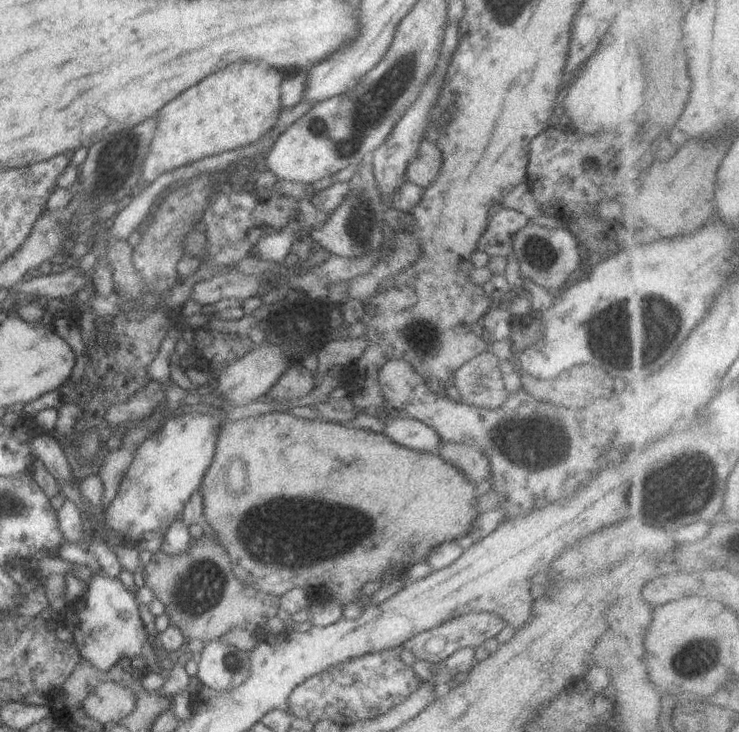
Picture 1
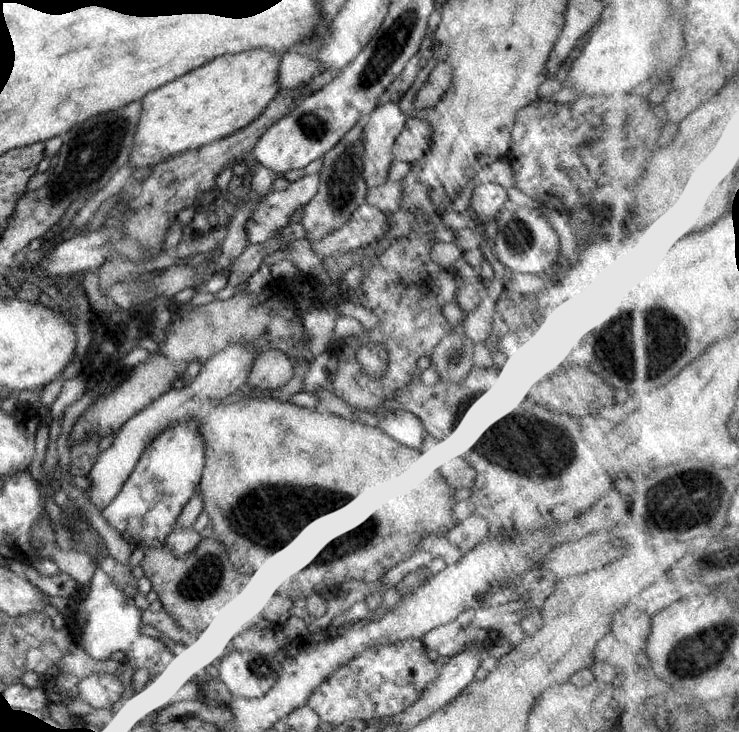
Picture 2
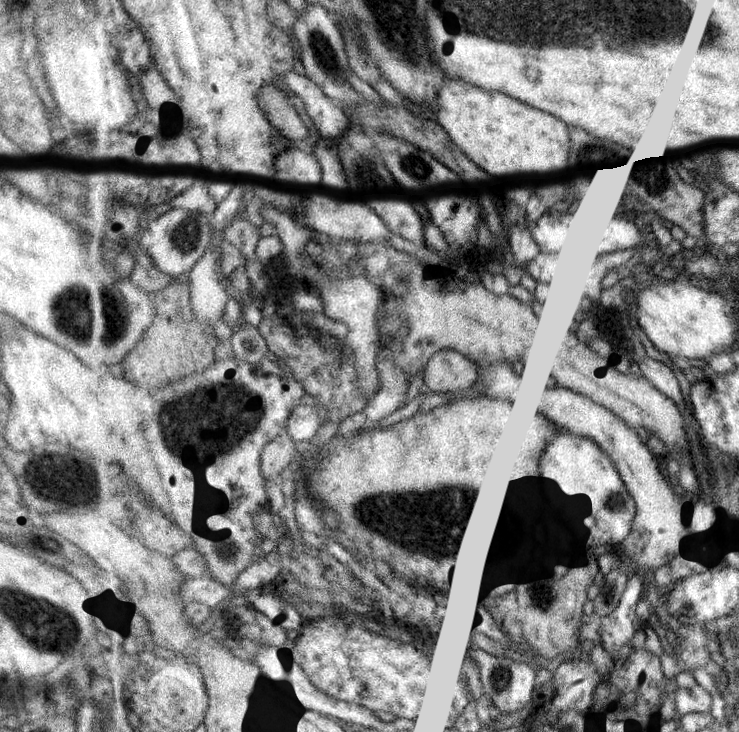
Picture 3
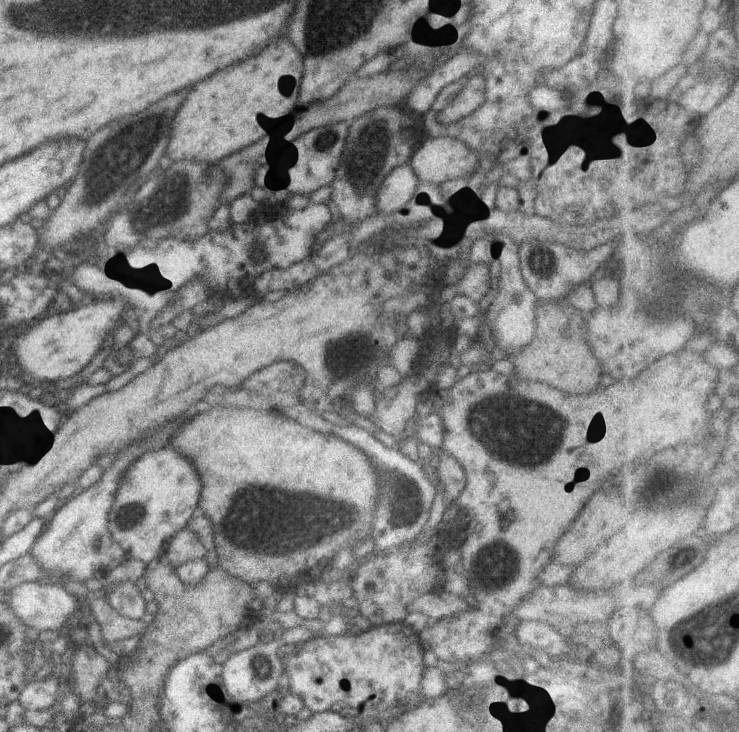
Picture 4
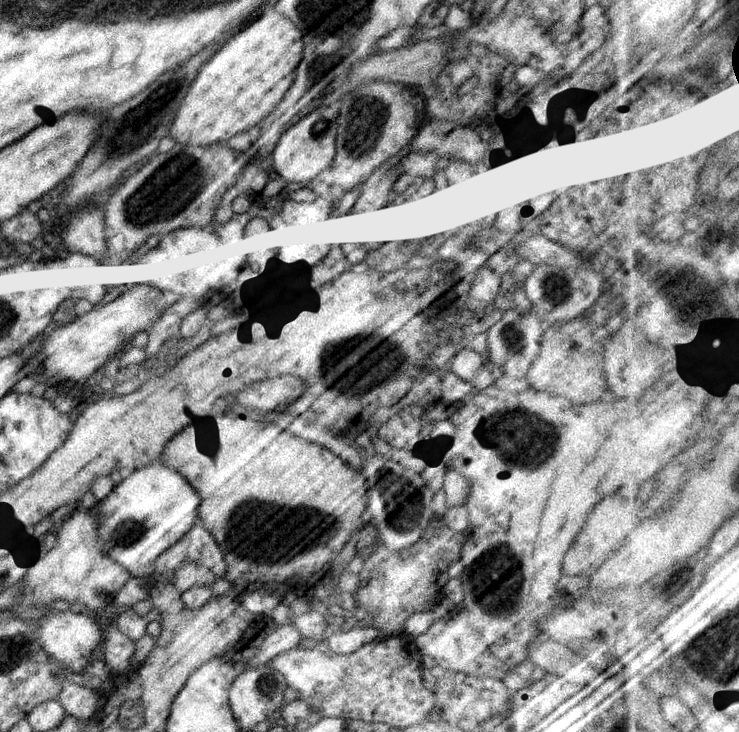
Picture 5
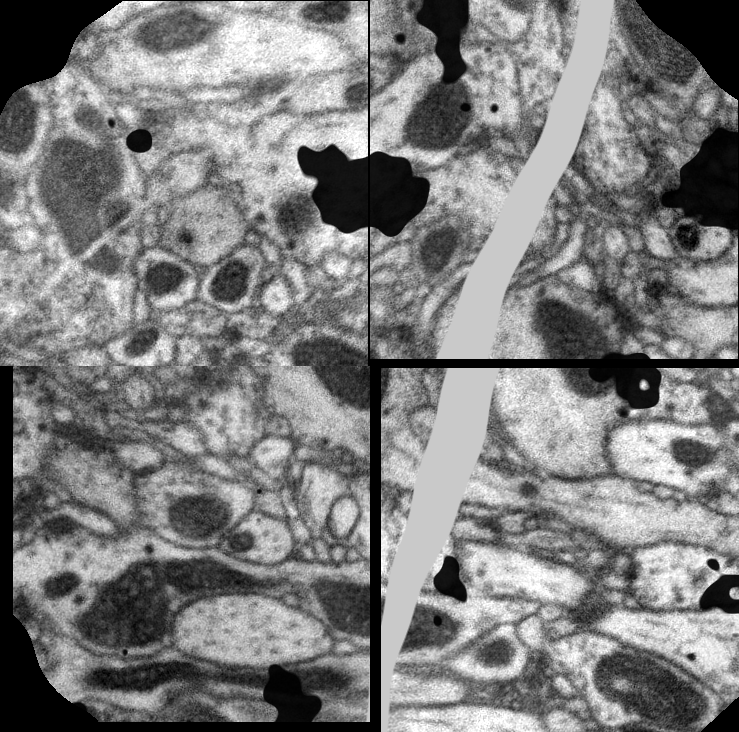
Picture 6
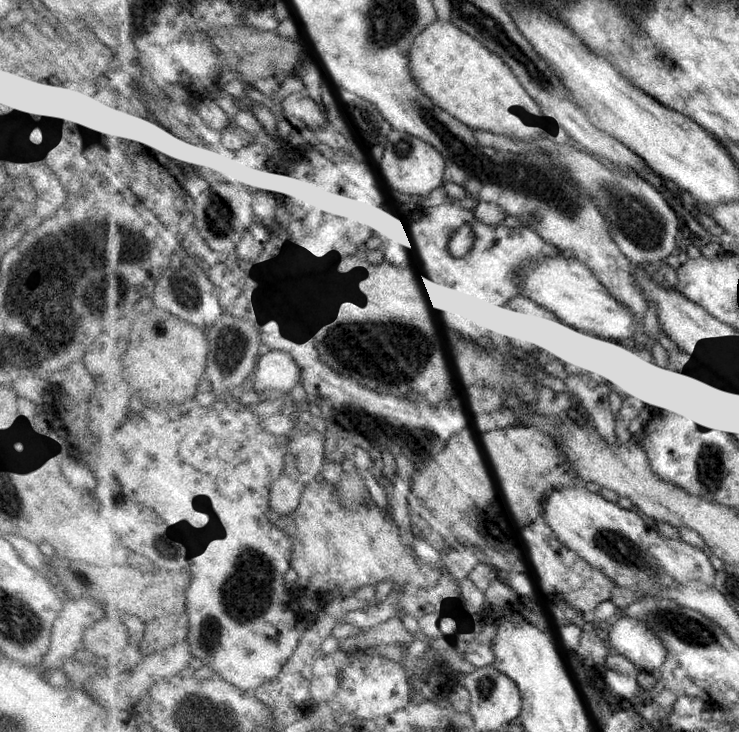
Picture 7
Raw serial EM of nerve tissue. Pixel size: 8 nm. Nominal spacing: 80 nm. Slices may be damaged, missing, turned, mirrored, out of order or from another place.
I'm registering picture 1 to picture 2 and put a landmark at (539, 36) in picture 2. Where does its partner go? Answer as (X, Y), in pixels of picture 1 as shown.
(547, 68)

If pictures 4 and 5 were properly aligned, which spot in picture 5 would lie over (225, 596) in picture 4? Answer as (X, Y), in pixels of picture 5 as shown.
(229, 611)

